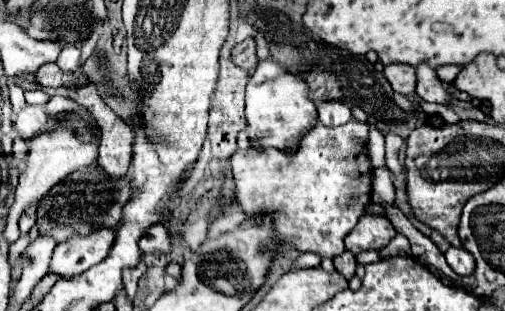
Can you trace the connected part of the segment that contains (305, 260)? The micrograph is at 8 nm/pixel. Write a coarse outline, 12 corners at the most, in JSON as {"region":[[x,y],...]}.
{"region":[[315,252],[299,256],[295,268],[317,268],[321,256]]}

